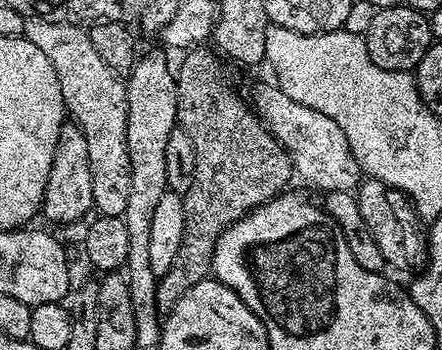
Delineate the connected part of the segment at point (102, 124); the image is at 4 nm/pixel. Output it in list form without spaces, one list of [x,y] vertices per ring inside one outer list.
[[[28,17],[24,21],[23,38],[38,45],[38,49],[46,53],[46,61],[54,65],[54,73],[62,89],[64,110],[71,122],[80,124],[86,137],[93,208],[100,215],[123,216],[126,200],[130,198],[130,153],[126,147],[128,88],[125,80],[110,65],[106,65],[102,57],[98,57],[98,49],[94,49],[83,26]]]

